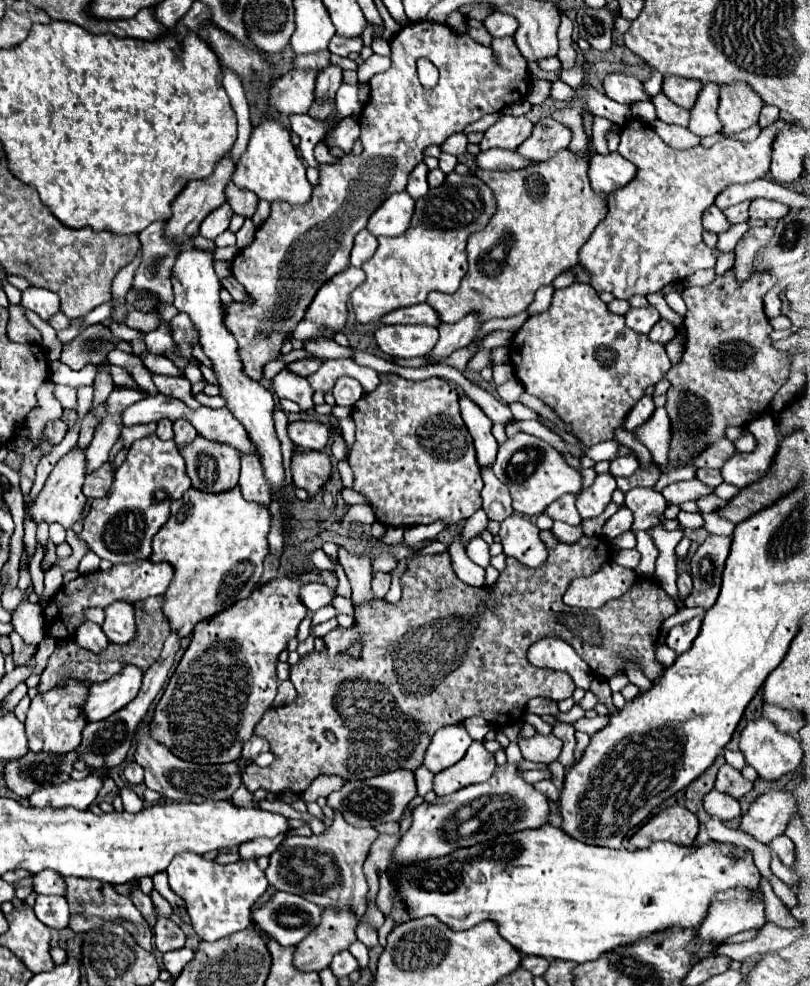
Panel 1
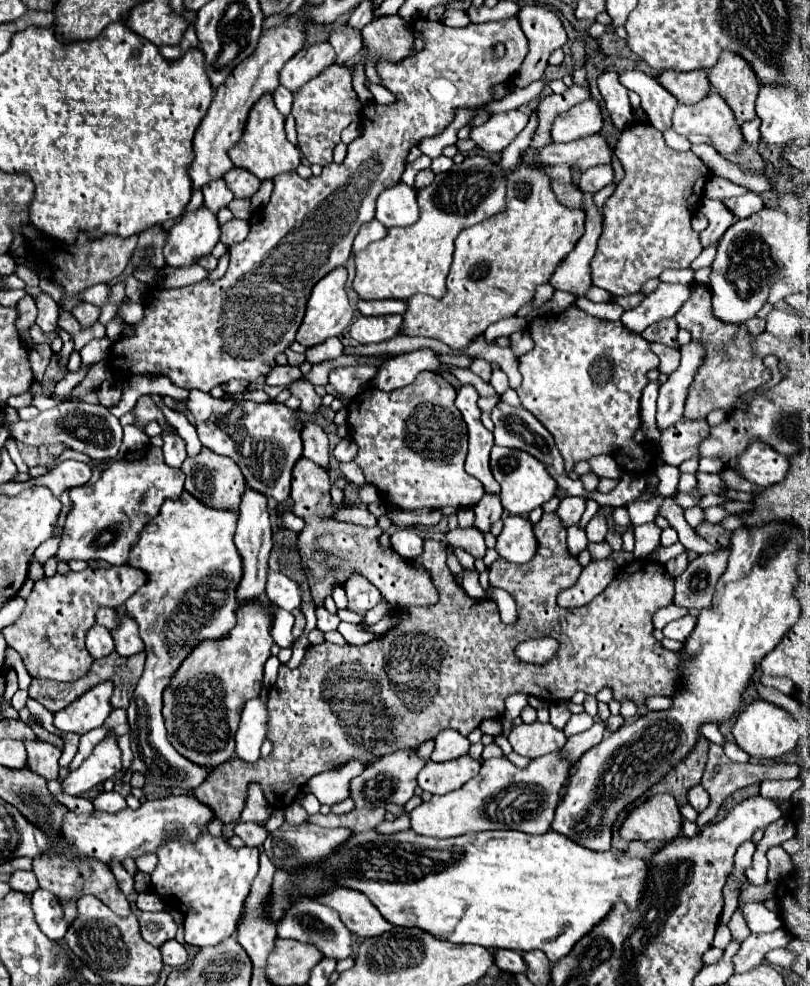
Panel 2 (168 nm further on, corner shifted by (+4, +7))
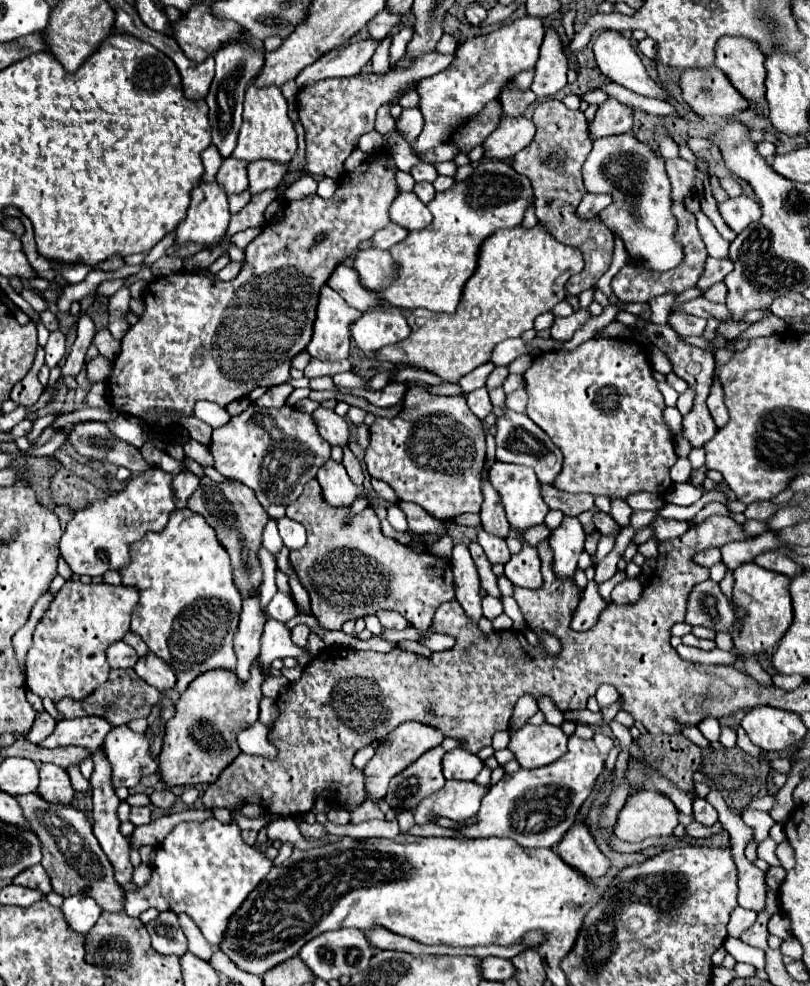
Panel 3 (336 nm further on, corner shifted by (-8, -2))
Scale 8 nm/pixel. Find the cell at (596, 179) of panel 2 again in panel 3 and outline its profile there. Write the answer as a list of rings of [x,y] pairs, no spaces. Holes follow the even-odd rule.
[[[586,194],[582,198],[582,202],[576,208],[576,216],[582,220],[592,220],[600,214],[600,210],[604,210],[608,204],[612,202],[612,198],[608,198],[606,194]]]

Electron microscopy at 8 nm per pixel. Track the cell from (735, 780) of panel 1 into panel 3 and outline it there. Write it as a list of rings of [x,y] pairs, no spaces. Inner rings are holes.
[[[688,824],[688,826],[686,826],[686,834],[688,834],[690,838],[706,838],[706,836],[710,836],[710,834],[718,832],[718,830],[722,830],[722,824],[718,824],[718,826],[714,826],[714,828],[704,828],[704,826],[700,826],[700,824]]]

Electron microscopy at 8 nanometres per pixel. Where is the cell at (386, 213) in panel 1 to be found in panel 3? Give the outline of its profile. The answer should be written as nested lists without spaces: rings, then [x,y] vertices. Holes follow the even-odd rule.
[[[402,192],[394,198],[390,206],[390,220],[412,232],[430,226],[432,214],[426,208],[426,204],[422,204],[420,198],[416,198],[416,194]]]

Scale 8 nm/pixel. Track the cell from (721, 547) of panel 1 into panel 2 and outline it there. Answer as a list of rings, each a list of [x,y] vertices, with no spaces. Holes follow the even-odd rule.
[[[718,547],[714,553],[698,555],[676,579],[674,603],[688,609],[708,607],[712,603],[716,581],[726,569],[728,555],[726,547]]]

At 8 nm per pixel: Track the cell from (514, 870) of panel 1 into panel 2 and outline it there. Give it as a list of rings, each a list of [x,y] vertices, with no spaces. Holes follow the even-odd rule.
[[[376,831],[356,833],[340,853],[322,869],[298,869],[296,873],[276,871],[272,887],[272,919],[278,921],[288,905],[300,897],[316,897],[330,885],[348,885],[370,897],[386,921],[400,927],[420,927],[434,937],[452,943],[476,943],[486,949],[534,951],[540,949],[552,963],[566,957],[576,941],[588,935],[618,901],[634,911],[646,891],[650,861],[628,857],[624,851],[592,851],[558,831],[528,835],[522,831],[482,831],[450,839],[430,839],[402,831],[378,835]]]

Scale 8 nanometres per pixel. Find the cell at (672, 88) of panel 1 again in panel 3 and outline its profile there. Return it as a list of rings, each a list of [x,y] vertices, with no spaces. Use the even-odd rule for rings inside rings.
[[[688,68],[684,70],[680,78],[680,88],[684,92],[686,104],[698,114],[698,116],[722,116],[722,118],[732,118],[736,112],[742,112],[750,106],[750,102],[730,84],[728,76],[716,68]]]

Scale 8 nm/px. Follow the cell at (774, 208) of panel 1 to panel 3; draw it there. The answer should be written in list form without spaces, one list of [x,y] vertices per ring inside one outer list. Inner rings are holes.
[[[738,196],[738,198],[728,198],[726,202],[720,204],[720,214],[724,218],[724,222],[736,232],[740,234],[748,224],[756,222],[762,214],[758,202],[746,198],[746,196]]]

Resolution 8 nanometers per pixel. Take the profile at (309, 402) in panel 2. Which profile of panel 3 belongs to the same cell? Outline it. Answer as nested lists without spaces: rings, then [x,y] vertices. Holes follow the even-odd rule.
[[[316,408],[314,410],[314,420],[320,426],[320,434],[322,438],[330,444],[330,446],[340,446],[342,450],[350,446],[350,428],[348,422],[338,416],[334,410],[328,408]]]

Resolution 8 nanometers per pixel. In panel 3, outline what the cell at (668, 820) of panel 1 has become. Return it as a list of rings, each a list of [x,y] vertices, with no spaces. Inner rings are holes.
[[[636,790],[618,812],[614,834],[626,842],[650,836],[670,836],[678,826],[676,806],[656,790]]]

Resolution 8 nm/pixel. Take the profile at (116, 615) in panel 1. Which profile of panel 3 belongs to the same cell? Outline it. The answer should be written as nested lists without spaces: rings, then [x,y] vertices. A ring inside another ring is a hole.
[[[148,654],[146,658],[140,658],[134,666],[134,672],[144,682],[154,686],[158,692],[168,692],[176,684],[176,676],[170,670],[170,666],[162,658],[156,658],[156,654]]]

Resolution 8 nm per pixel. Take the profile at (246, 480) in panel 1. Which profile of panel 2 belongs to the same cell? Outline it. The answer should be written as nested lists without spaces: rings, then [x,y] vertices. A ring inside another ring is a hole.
[[[248,485],[242,495],[242,503],[240,503],[240,519],[238,519],[234,543],[240,549],[240,555],[244,557],[244,581],[240,581],[240,597],[238,597],[238,605],[240,605],[240,603],[252,601],[264,593],[266,575],[268,575],[268,555],[272,549],[272,527],[270,527],[270,515],[268,515],[268,499],[266,499],[266,495],[258,493],[256,489],[252,489]]]

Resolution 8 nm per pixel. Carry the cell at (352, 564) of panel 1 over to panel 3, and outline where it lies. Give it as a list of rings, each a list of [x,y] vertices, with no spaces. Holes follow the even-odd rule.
[[[380,610],[380,614],[376,614],[378,620],[382,622],[384,628],[394,628],[394,630],[404,630],[408,626],[408,622],[396,614],[396,612],[388,612],[388,610]]]

